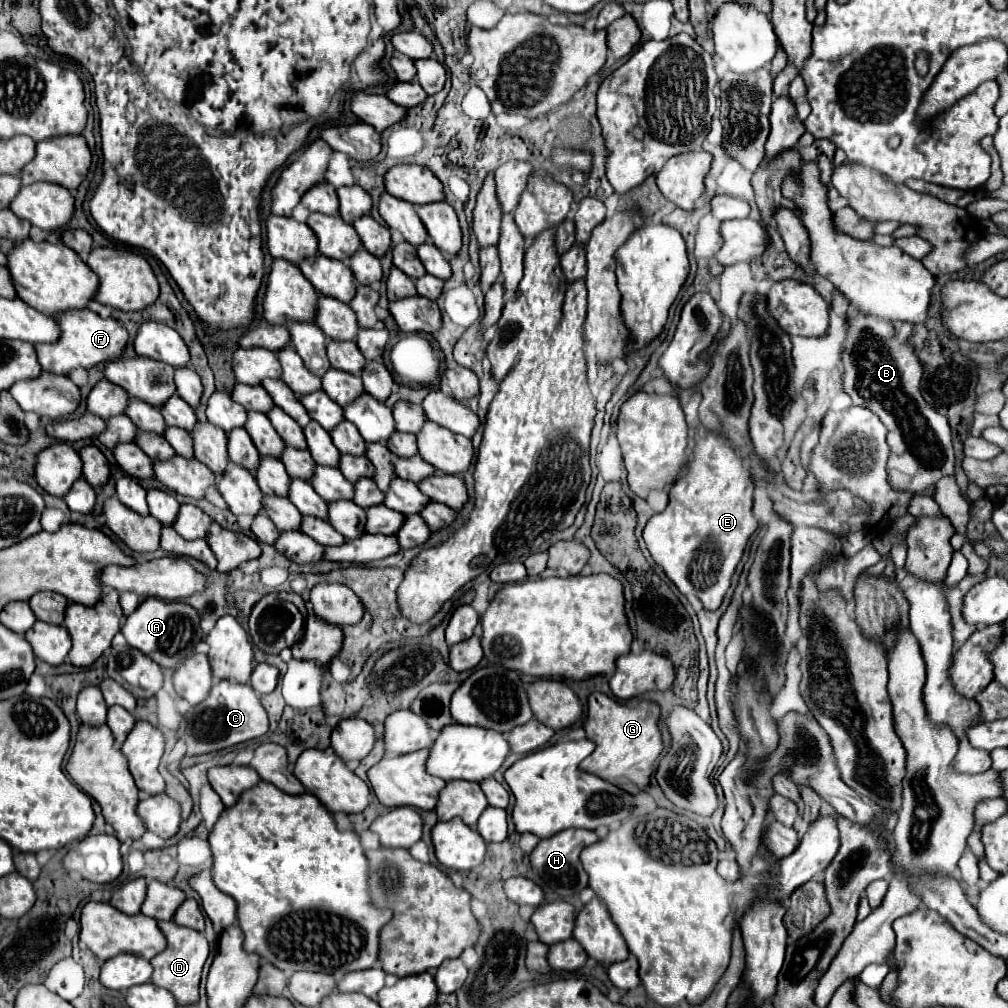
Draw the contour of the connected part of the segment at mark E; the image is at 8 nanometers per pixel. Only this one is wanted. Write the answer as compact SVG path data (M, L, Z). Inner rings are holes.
M707 433L705 439L697 437L693 459L689 461L685 475L679 477L669 491L667 509L653 515L643 529L643 539L653 561L663 567L665 575L677 585L683 595L695 595L707 611L717 611L723 603L723 597L731 587L731 579L743 557L749 537L757 529L757 519L751 513L753 489L755 485L751 481L751 473L747 471L739 455L731 449L731 445L715 433Z

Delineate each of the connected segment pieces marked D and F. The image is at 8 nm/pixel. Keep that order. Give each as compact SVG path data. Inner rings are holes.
M159 921L159 929L163 931L163 935L167 939L167 947L165 947L165 951L161 951L157 957L151 959L151 965L153 965L151 981L157 987L171 991L177 997L179 1005L195 1003L199 999L201 971L209 957L209 943L203 933L199 933L191 927L179 927L179 925L175 925L175 921Z
M69 309L69 311L61 311L55 319L57 319L59 329L61 329L59 339L53 343L35 345L39 365L49 373L67 375L71 369L77 369L77 367L91 369L97 363L111 361L111 359L119 357L125 349L127 331L113 317L101 319L97 313L93 313L89 309Z

